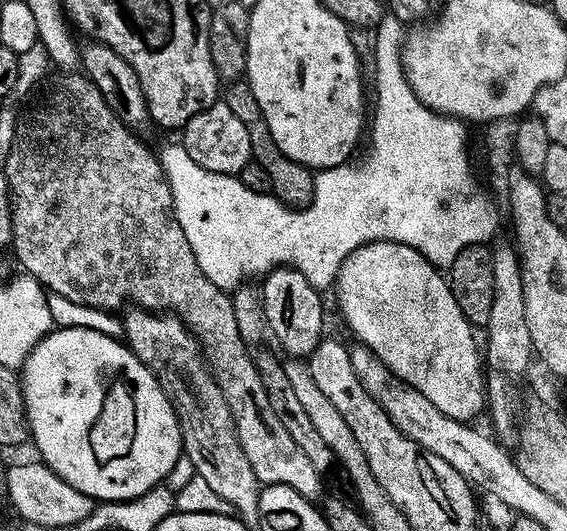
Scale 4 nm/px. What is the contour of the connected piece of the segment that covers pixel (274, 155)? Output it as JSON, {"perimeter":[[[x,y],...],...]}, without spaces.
{"perimeter":[[[245,82],[227,83],[224,88],[224,102],[228,110],[232,110],[232,114],[236,114],[236,118],[240,118],[240,122],[246,124],[253,163],[264,166],[264,170],[268,170],[268,178],[272,178],[272,194],[275,198],[287,208],[297,210],[306,207],[310,199],[314,197],[315,173],[300,162],[288,158],[280,150],[280,146],[276,146],[268,130],[268,122],[264,122],[262,117],[260,102],[256,102],[256,94],[252,94],[249,84]]]}

